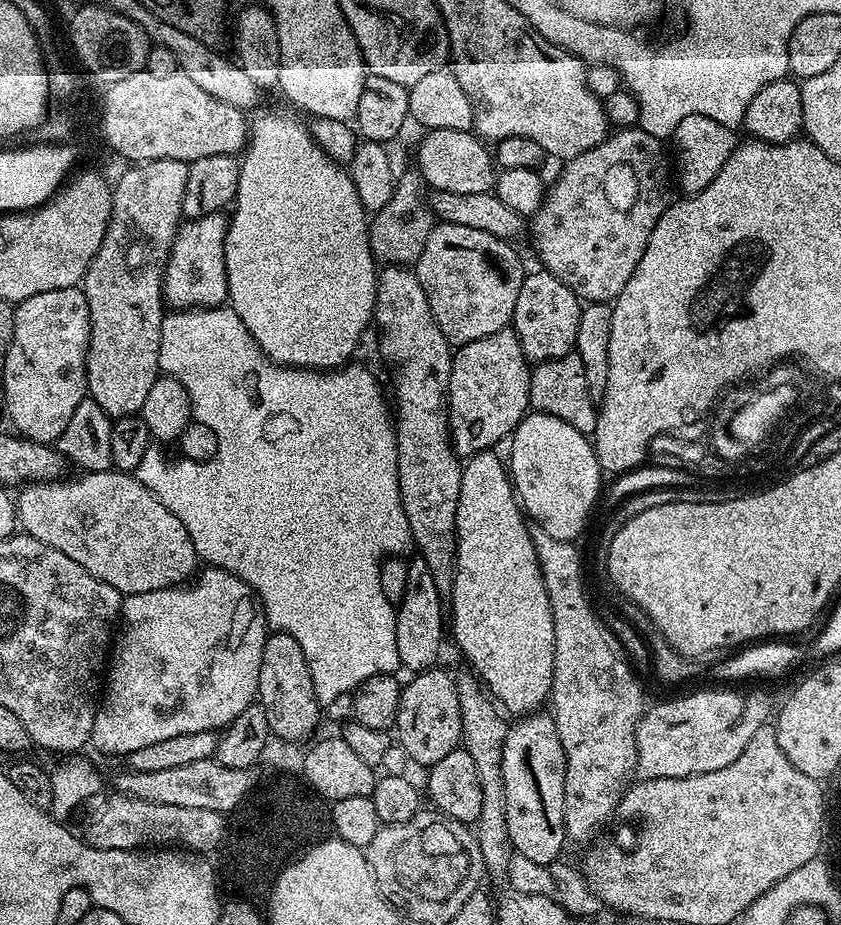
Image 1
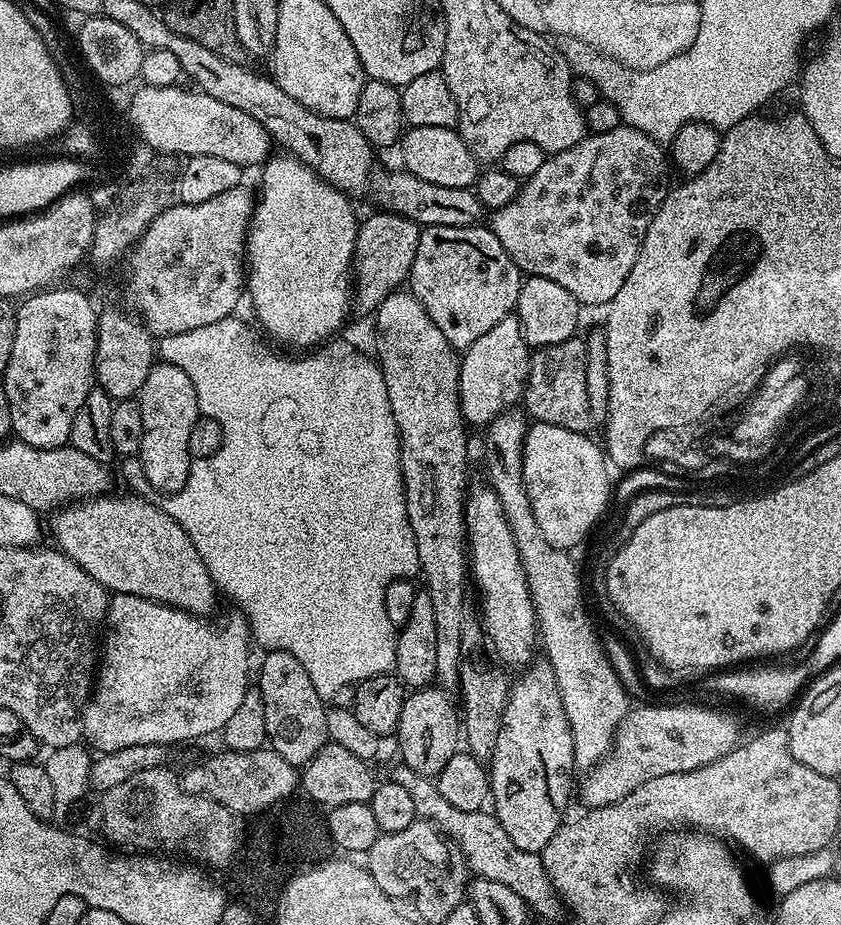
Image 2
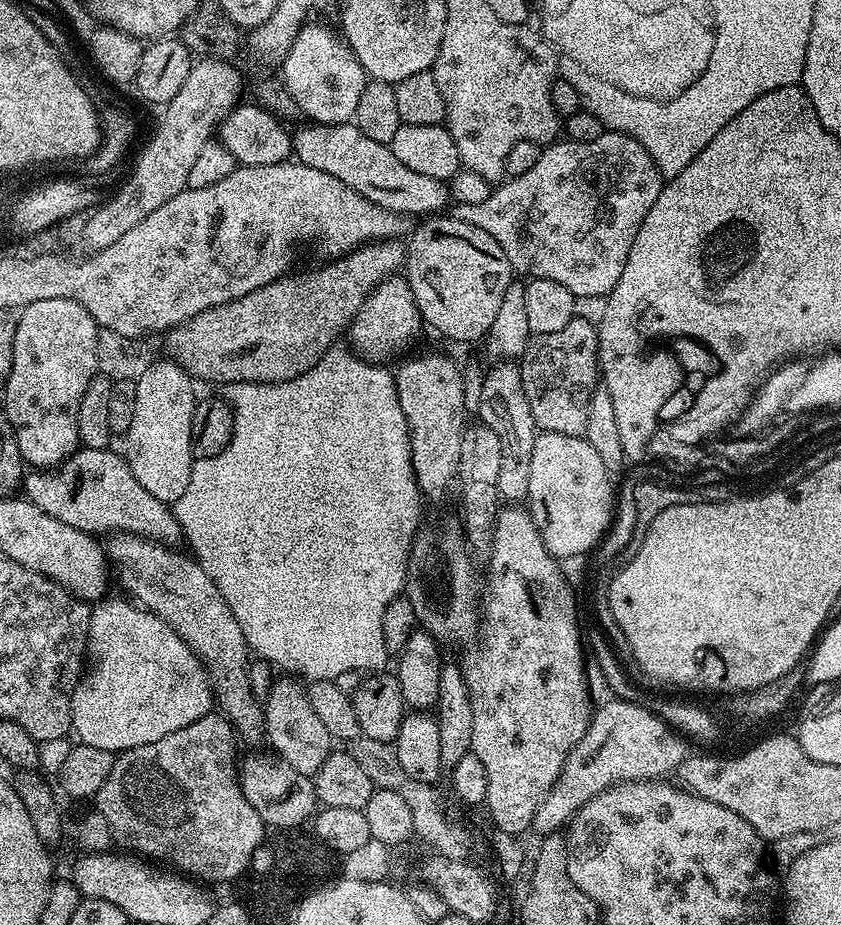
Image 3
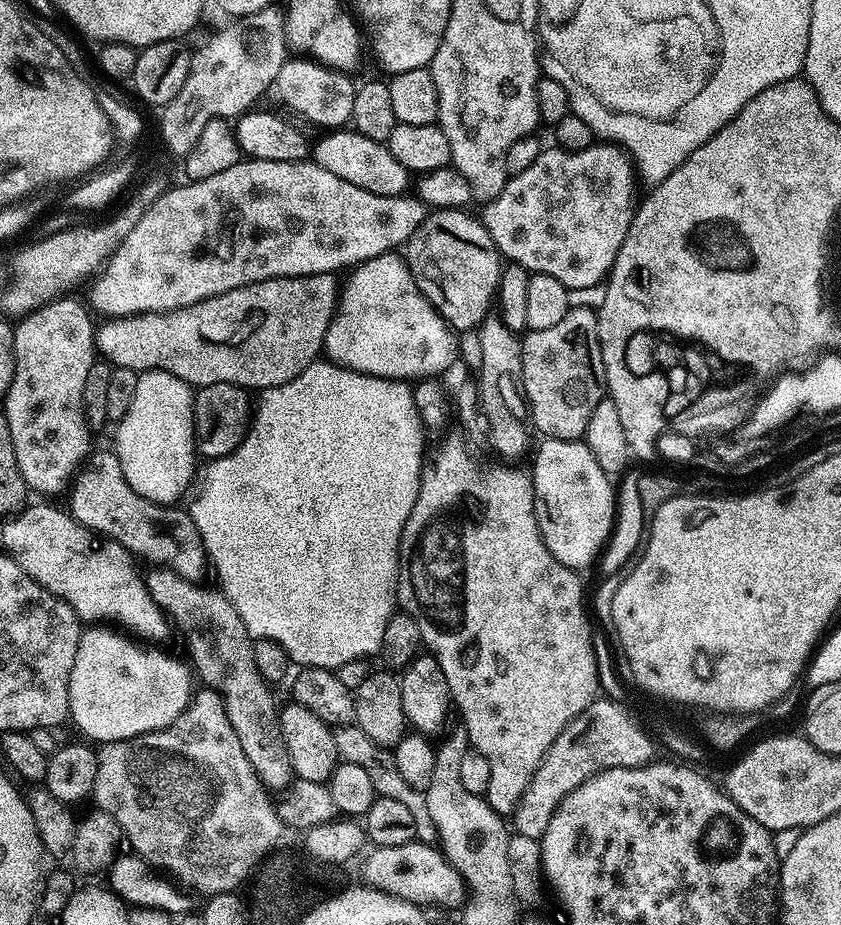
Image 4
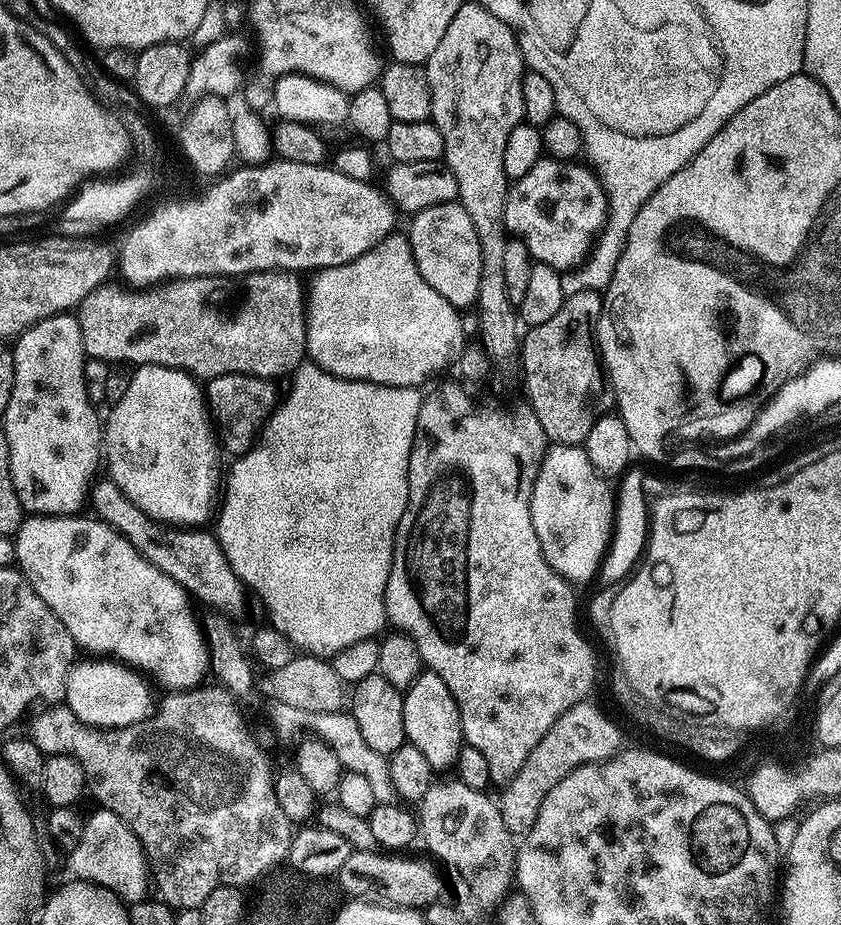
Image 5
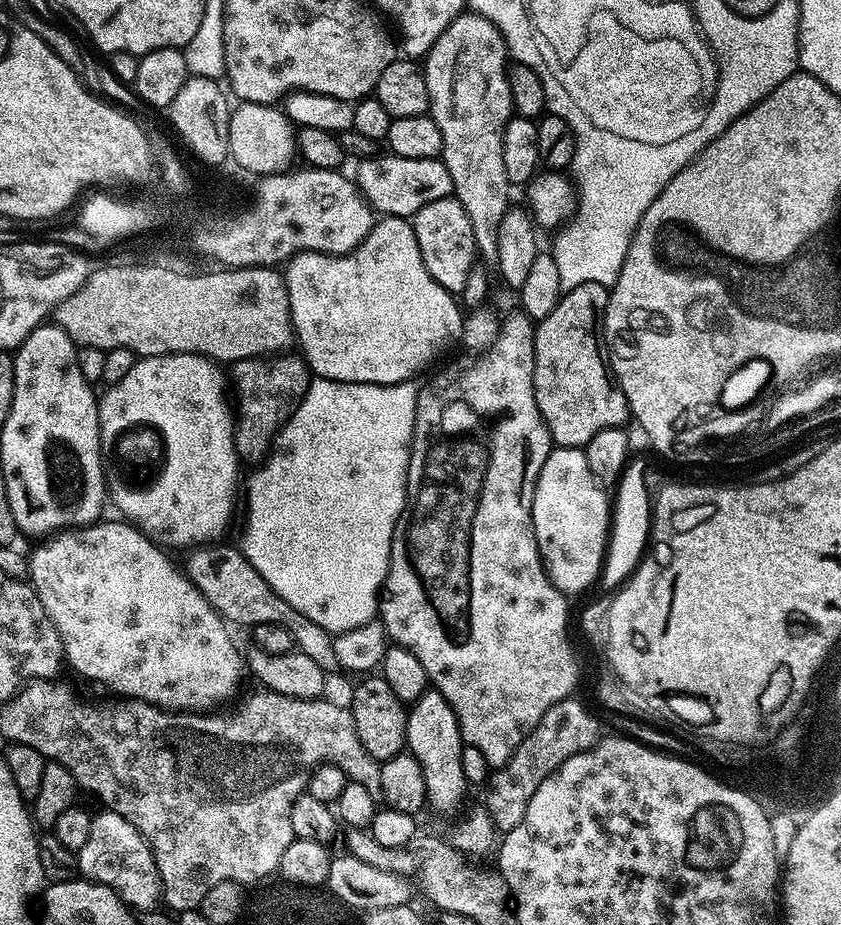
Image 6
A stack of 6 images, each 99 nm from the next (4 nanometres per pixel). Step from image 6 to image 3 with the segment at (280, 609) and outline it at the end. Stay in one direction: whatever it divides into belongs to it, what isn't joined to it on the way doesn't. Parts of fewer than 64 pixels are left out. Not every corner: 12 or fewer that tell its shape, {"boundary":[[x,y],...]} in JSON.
{"boundary":[[111,447],[29,471],[23,495],[74,530],[179,545],[175,511]]}

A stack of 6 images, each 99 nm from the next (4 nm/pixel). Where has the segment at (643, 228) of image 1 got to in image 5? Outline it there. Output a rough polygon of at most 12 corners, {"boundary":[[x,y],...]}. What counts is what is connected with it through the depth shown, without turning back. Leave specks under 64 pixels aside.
{"boundary":[[541,158],[511,181],[505,229],[570,270],[604,227],[591,167]]}

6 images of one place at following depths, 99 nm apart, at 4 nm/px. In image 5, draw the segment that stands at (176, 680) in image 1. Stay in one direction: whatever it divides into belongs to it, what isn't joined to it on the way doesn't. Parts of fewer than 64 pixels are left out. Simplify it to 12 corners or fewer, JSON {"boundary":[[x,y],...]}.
{"boundary":[[111,658],[72,665],[63,703],[96,728],[148,719],[149,681]]}

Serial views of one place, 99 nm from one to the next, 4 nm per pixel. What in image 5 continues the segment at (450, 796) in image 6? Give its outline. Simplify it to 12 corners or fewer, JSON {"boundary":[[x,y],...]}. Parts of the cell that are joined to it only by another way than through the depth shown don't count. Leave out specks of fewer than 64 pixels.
{"boundary":[[425,670],[404,692],[405,741],[433,773],[464,739],[454,694]]}

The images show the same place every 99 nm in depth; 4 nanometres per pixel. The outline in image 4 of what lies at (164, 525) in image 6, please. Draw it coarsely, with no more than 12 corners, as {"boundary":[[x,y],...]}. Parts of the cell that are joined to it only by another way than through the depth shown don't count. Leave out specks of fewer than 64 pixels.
{"boundary":[[141,372],[114,451],[142,498],[198,476],[193,389]]}

